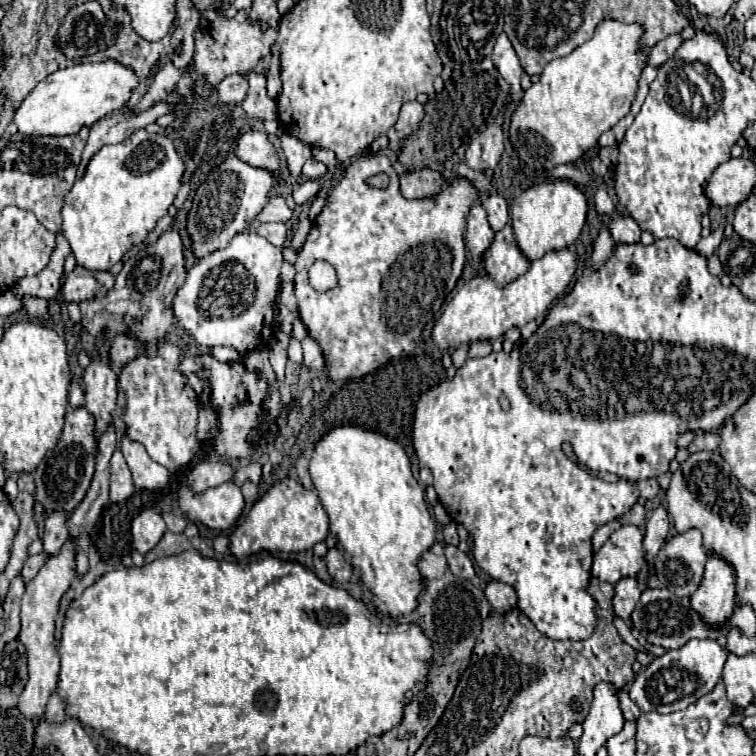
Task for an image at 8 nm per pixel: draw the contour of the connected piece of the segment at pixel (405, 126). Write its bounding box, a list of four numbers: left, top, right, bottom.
[387,100,423,144]

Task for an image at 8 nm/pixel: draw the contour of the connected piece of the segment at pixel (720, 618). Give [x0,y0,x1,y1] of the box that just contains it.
[691,556,735,626]

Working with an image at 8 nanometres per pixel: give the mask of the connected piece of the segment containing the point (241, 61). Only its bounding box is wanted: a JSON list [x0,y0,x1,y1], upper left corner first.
[195,8,278,86]

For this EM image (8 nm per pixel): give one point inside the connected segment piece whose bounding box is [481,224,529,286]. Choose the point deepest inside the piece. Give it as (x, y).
(503, 261)

